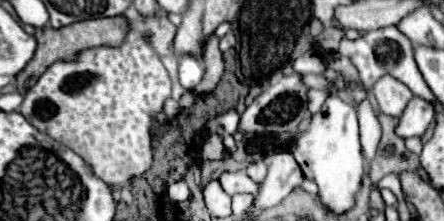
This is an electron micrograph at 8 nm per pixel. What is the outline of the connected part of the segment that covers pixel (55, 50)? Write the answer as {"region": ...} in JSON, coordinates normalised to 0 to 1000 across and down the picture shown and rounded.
{"region":[[[209,81],[209,90],[187,90],[173,109],[160,109],[155,127],[133,127],[119,136],[110,118],[101,127],[83,127],[79,136],[79,181],[83,181],[83,226],[79,253],[70,262],[70,281],[52,308],[52,326],[38,344],[38,380],[43,380],[43,416],[56,425],[83,362],[88,344],[119,290],[119,281],[160,281],[178,262],[182,226],[196,217],[218,217],[218,208],[273,208],[286,154],[286,127],[277,81]]]}

